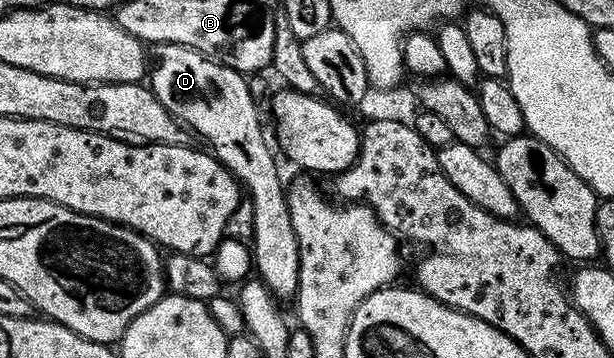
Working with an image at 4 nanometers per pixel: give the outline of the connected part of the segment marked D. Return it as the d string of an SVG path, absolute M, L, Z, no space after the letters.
M157 43L151 48L150 59L156 64L150 67L150 86L153 93L166 105L166 109L179 119L189 131L200 135L209 143L211 154L217 161L236 178L241 184L246 195L253 199L254 203L254 229L251 237L251 255L255 274L258 276L264 288L272 294L277 301L295 300L298 289L298 269L300 258L298 257L298 237L294 237L294 225L290 221L290 209L286 194L285 180L280 180L280 171L276 168L276 159L264 140L264 127L260 124L260 111L252 100L252 91L241 72L230 69L226 65L216 62L215 59L207 59L202 53L198 53L189 47L174 45L173 43Z

